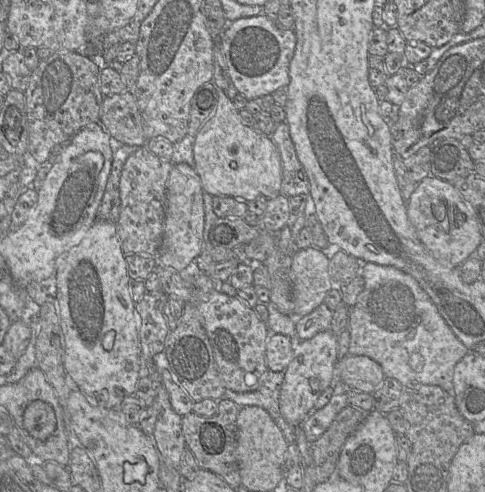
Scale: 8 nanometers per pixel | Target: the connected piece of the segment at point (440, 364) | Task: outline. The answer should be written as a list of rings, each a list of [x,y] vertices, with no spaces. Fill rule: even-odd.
[[[372,262],[361,264],[365,286],[353,308],[350,308],[349,355],[362,355],[375,360],[383,368],[385,377],[398,380],[404,387],[416,384],[437,385],[455,398],[454,369],[469,352],[468,348],[456,337],[435,303],[413,276],[393,266]]]

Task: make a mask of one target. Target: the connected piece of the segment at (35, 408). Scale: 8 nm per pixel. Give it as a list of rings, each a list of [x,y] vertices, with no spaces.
[[[31,402],[23,415],[25,431],[39,440],[46,440],[56,428],[53,408],[46,402]]]

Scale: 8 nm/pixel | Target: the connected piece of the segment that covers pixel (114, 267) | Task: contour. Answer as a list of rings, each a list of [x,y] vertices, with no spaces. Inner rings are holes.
[[[97,218],[97,220],[91,225],[91,228],[85,234],[78,246],[74,247],[69,252],[63,251],[63,253],[56,260],[55,299],[57,301],[59,321],[63,338],[63,361],[65,372],[74,380],[74,382],[78,385],[79,390],[83,392],[88,399],[93,399],[99,407],[106,409],[119,410],[119,407],[122,404],[122,399],[124,399],[125,396],[131,396],[135,393],[139,379],[142,352],[140,346],[139,321],[136,313],[136,305],[130,294],[130,280],[131,279],[128,275],[126,266],[126,256],[121,248],[116,224],[100,218]]]

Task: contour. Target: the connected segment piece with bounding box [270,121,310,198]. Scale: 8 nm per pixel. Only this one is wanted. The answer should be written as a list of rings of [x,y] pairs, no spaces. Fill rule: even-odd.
[[[286,121],[277,124],[270,137],[277,147],[281,159],[282,183],[280,193],[288,198],[297,195],[307,196],[310,194],[309,180],[297,157]]]

